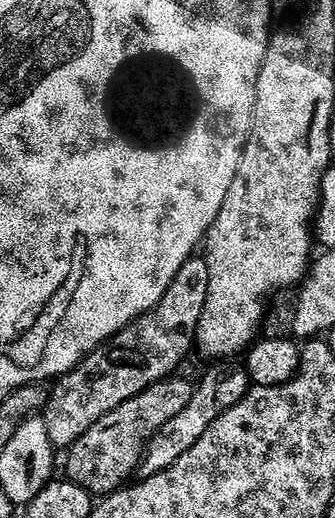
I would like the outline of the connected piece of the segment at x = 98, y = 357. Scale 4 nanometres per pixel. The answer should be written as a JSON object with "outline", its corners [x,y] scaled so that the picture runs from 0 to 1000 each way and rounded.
{"outline":[[[576,496],[531,519],[507,558],[454,600],[403,616],[337,654],[260,685],[215,716],[164,734],[125,807],[158,865],[215,863],[233,844],[269,836],[316,797],[340,797],[352,782],[412,766],[448,743],[504,730],[561,683],[576,683],[591,620],[615,597],[615,566],[627,566],[627,519],[609,496]]]}

